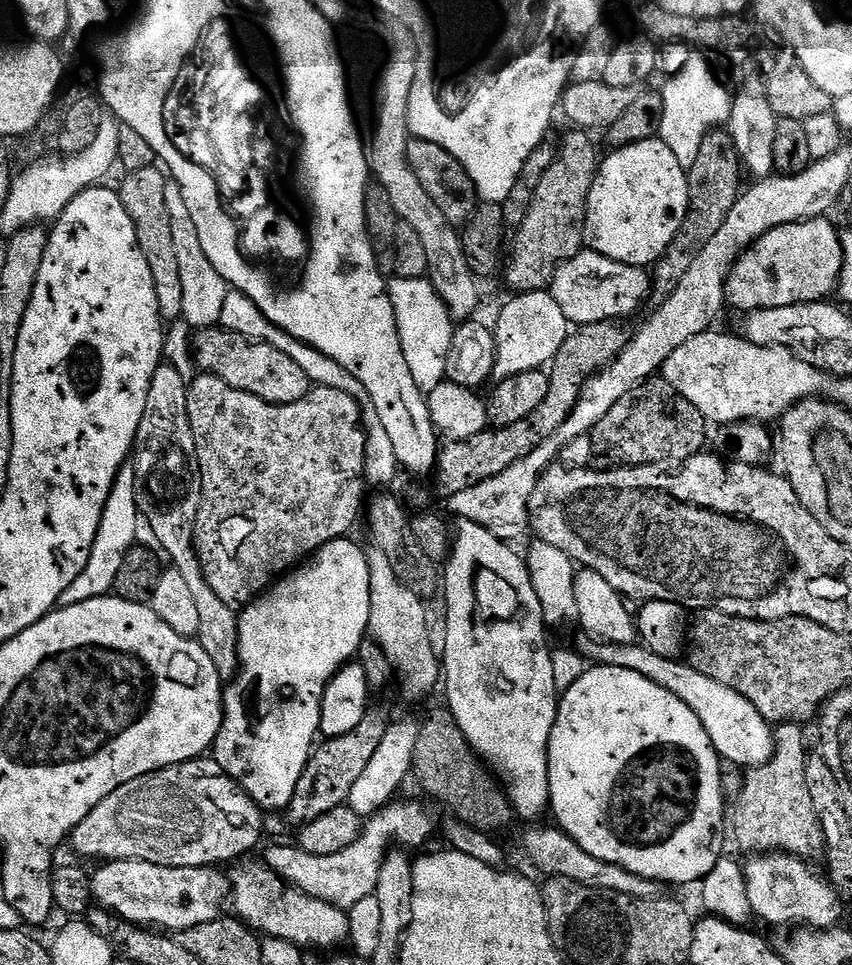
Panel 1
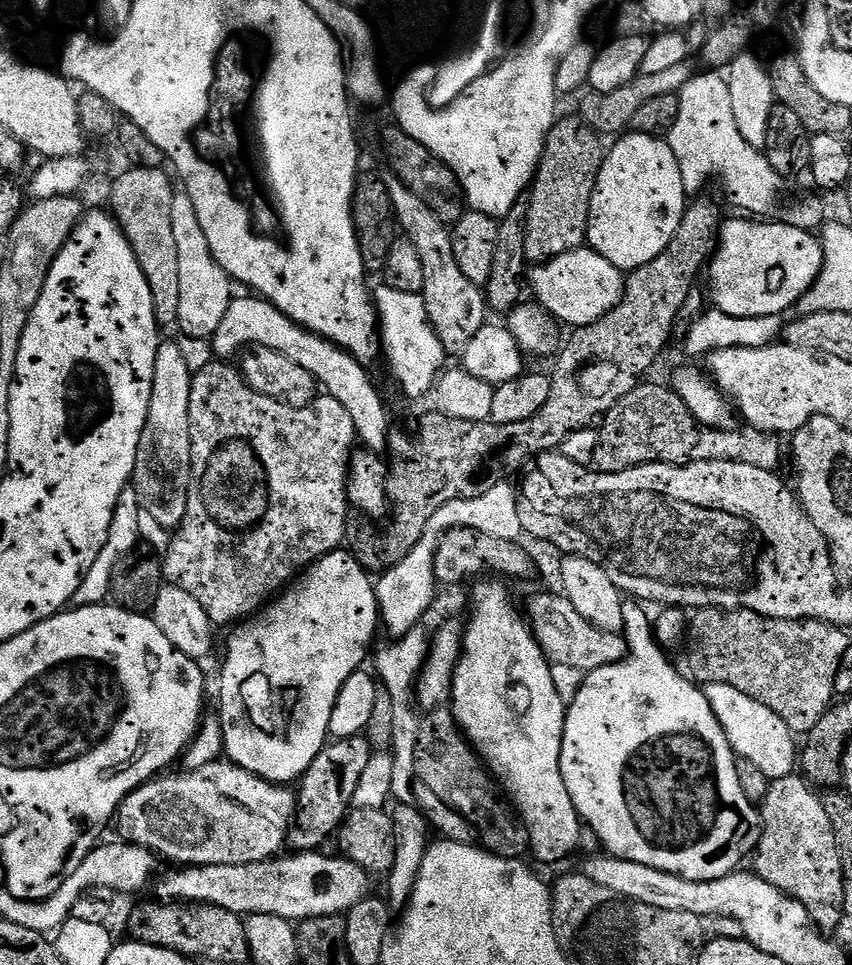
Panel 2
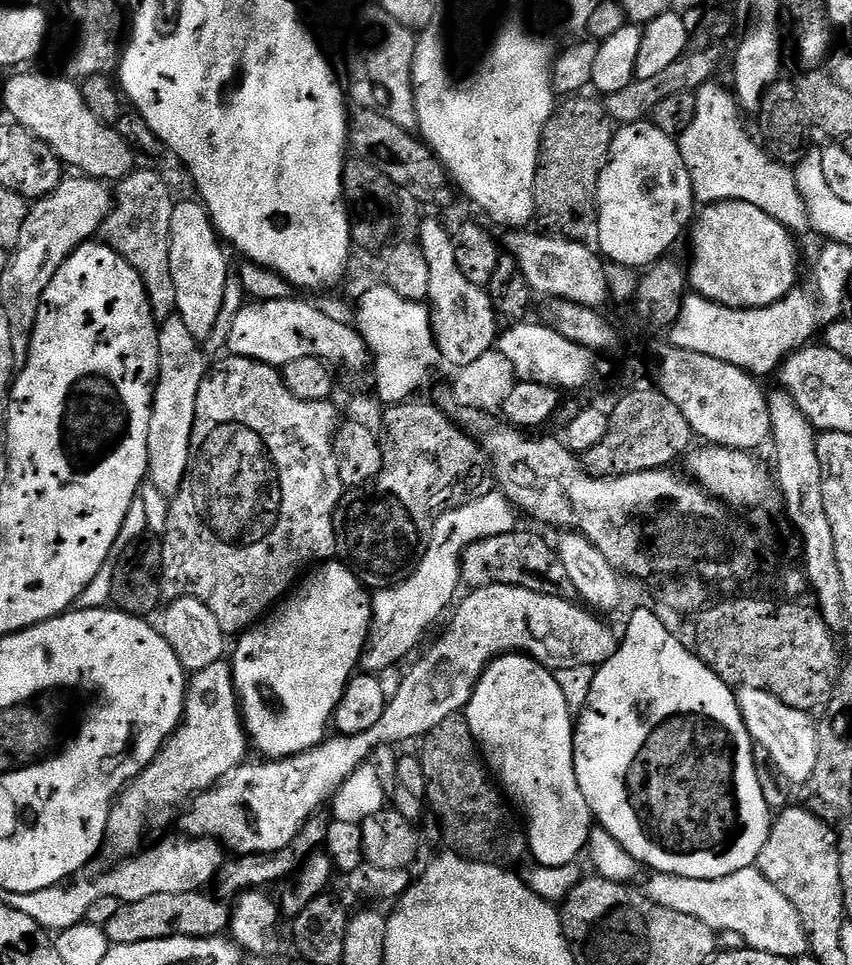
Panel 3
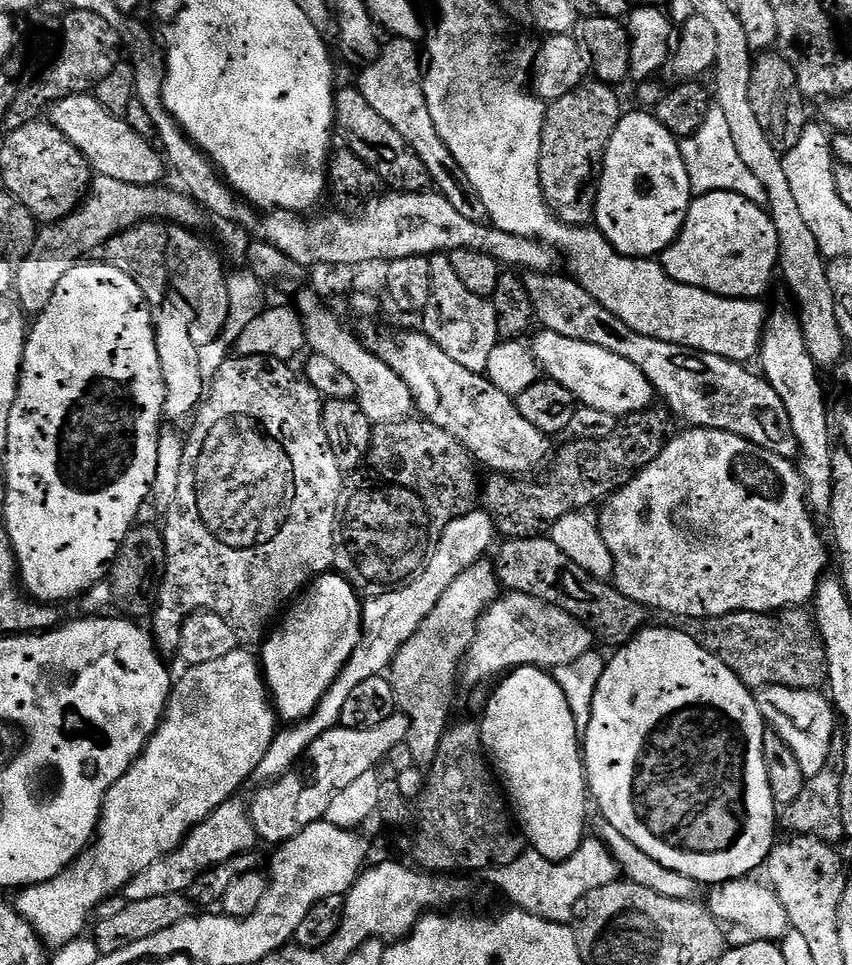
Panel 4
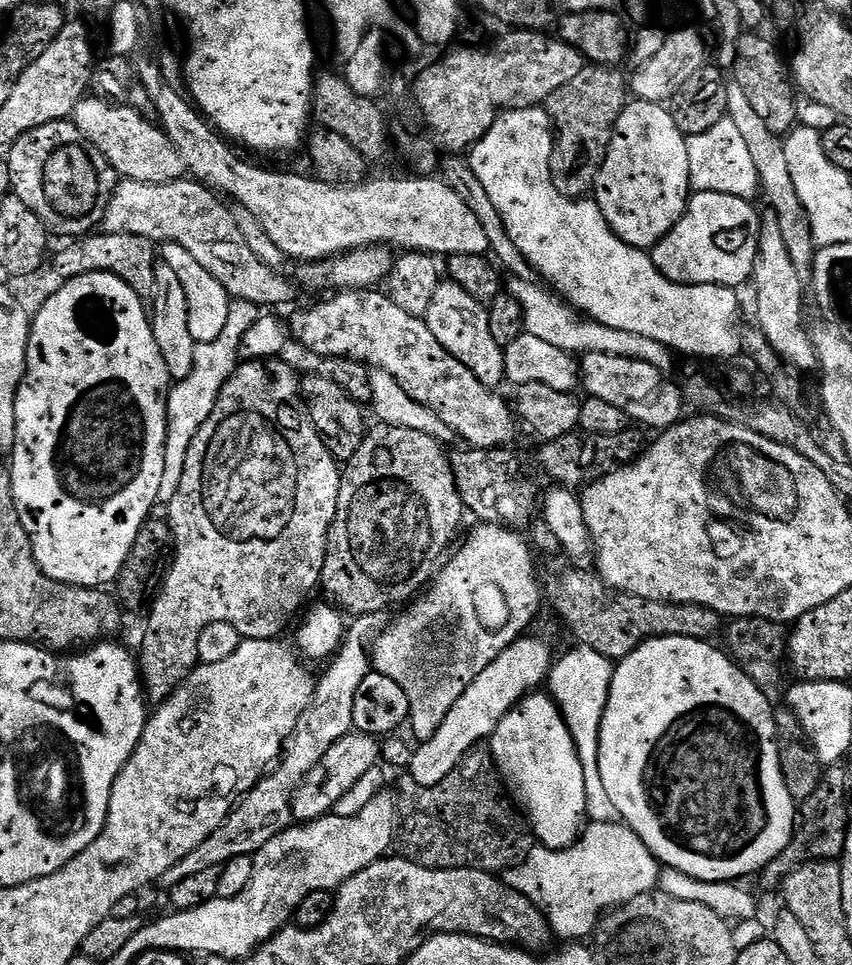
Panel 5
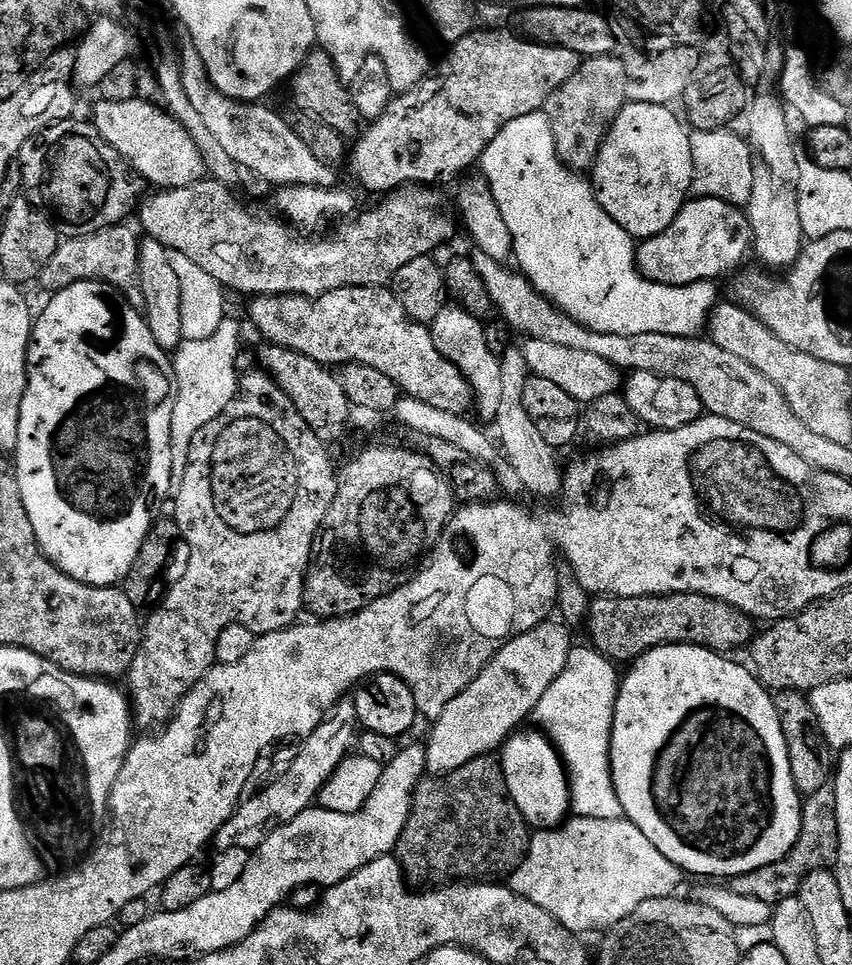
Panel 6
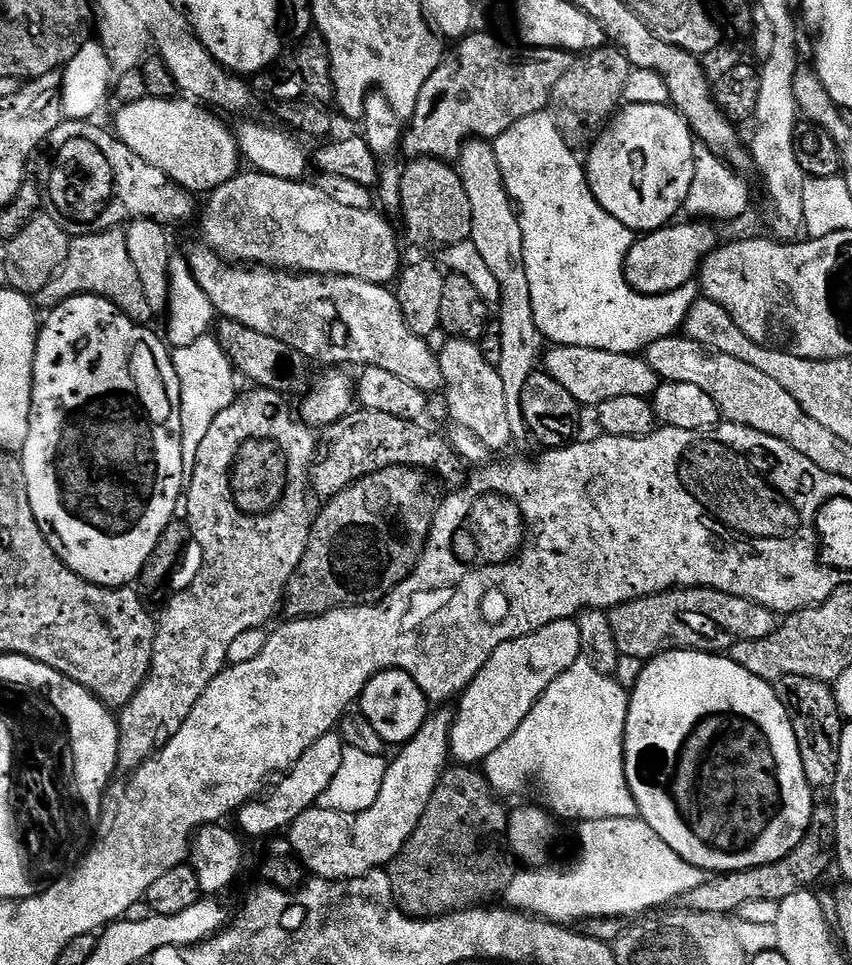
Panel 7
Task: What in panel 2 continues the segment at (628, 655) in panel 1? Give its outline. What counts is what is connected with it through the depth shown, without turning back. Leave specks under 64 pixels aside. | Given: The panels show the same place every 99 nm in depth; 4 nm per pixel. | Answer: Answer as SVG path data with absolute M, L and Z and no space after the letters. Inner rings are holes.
M544 592L536 596L526 607L526 619L536 637L538 646L552 664L575 666L585 674L602 666L616 664L628 655L628 643L619 632L604 632L598 626L586 622L578 610L568 601L567 596ZM710 684L704 688L704 693L722 730L726 730L730 746L741 761L749 760L762 775L768 776L769 781L780 780L797 771L798 740L778 714L732 686Z

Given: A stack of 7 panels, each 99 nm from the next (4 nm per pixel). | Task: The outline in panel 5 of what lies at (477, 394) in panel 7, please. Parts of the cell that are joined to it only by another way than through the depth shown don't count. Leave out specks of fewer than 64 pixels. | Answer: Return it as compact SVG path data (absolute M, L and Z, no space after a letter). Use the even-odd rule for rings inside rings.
M447 278L441 279L438 290L434 290L434 299L430 301L426 319L430 334L434 334L434 338L442 342L444 349L454 354L454 358L458 358L458 362L462 362L462 366L466 366L466 370L470 370L470 374L474 374L474 378L482 382L482 386L496 390L501 387L499 384L505 383L504 349L490 335L488 309L470 298L470 294L462 290L462 286Z

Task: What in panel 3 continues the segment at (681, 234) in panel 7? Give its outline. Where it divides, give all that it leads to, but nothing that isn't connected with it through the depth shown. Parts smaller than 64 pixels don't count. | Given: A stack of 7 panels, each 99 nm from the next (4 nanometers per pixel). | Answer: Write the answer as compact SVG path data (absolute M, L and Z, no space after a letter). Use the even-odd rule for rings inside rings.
M727 200L726 202L718 202L717 204L707 205L703 209L704 212L695 217L694 223L690 228L690 236L692 232L692 265L687 265L688 282L691 291L697 296L705 296L707 300L712 300L715 304L721 304L727 308L765 308L774 302L778 302L787 292L797 287L796 271L800 268L800 256L796 253L796 244L793 233L783 228L774 218L770 218L770 214L762 214L762 210L758 210L758 206L750 206L750 202L738 202L737 200Z

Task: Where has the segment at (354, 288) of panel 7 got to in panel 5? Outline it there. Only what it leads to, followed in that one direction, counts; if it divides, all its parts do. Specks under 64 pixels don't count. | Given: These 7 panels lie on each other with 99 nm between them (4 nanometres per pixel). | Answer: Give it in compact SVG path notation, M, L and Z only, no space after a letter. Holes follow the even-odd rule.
M340 290L332 296L329 300L324 300L321 304L316 305L314 308L304 308L301 312L296 312L292 316L292 328L290 324L290 336L297 340L304 348L309 348L310 351L316 355L316 358L331 358L333 356L347 356L349 360L359 360L373 369L380 369L386 371L387 374L393 376L394 379L398 381L401 388L406 390L406 394L410 398L421 403L422 406L428 407L429 410L433 411L434 414L438 416L441 420L446 422L447 426L450 426L450 430L455 432L455 435L463 442L465 445L474 448L502 448L511 445L512 439L516 436L516 428L518 429L518 420L514 415L513 409L503 400L499 395L499 391L482 386L482 382L478 382L478 378L474 378L474 374L470 374L470 370L466 370L466 366L462 366L462 362L458 362L458 358L454 358L454 354L450 354L442 346L442 342L438 342L438 338L434 338L434 334L430 334L430 326L428 325L427 319L421 318L419 316L411 316L406 314L406 310L400 309L398 306L394 306L394 302L390 297L387 296L383 291L380 290Z

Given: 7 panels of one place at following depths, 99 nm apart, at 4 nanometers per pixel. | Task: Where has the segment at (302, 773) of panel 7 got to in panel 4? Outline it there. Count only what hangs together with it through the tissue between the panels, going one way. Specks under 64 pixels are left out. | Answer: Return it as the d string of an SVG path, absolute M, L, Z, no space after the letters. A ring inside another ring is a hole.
M483 510L467 512L464 516L459 516L454 522L450 522L450 526L446 526L446 530L440 535L440 541L436 544L436 551L433 552L432 557L428 559L427 564L424 565L424 568L415 578L408 581L407 584L395 588L392 592L387 592L381 596L369 596L363 601L364 629L360 631L360 641L358 646L354 646L354 654L350 654L346 666L340 671L338 678L330 686L330 690L326 690L326 694L320 699L318 706L312 713L304 720L285 727L288 728L285 732L284 729L277 731L275 738L272 740L270 750L266 750L266 758L262 758L262 762L258 766L255 775L257 781L271 782L279 780L284 773L293 771L294 765L307 752L308 747L322 734L326 734L326 730L335 728L340 724L342 706L346 706L354 686L366 682L366 678L384 676L391 669L398 650L402 650L402 646L406 646L406 642L410 642L414 630L418 630L418 626L422 626L422 622L426 622L430 610L434 610L434 606L438 606L438 598L442 598L442 594L446 594L450 582L454 582L454 578L458 578L458 574L462 574L470 566L481 563L485 559L484 551L491 546L492 539L497 539L497 536L498 529L487 512ZM240 798L230 799L222 806L218 806L218 810L214 810L214 814L210 814L210 818L197 824L173 852L160 857L158 862L146 866L146 870L142 870L142 874L138 874L125 885L122 893L128 901L133 900L134 902L143 902L146 898L159 898L161 894L187 893L188 888L194 886L194 878L198 878L198 874L206 874L206 870L210 870L210 866L218 866L218 862L226 862L226 858L234 858L243 852L253 851L255 844L252 843L257 843L257 840L258 835L250 819L249 805L245 801L243 804Z

